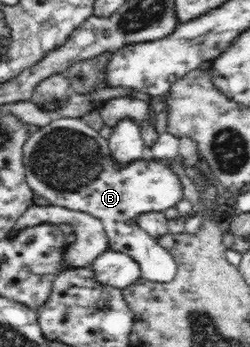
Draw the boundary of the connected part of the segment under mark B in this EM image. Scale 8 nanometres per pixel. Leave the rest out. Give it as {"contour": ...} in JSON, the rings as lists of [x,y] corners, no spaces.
{"contour":[[[59,117],[48,125],[30,132],[28,140],[22,146],[22,158],[24,158],[24,167],[26,167],[26,180],[36,198],[42,196],[52,206],[87,212],[98,218],[108,235],[108,249],[122,251],[134,258],[140,265],[142,281],[170,282],[174,280],[177,272],[177,262],[174,257],[160,244],[158,237],[150,236],[136,223],[136,218],[140,214],[152,211],[164,212],[176,206],[184,198],[180,178],[165,165],[164,161],[153,159],[142,161],[138,158],[126,166],[119,166],[112,160],[108,141],[84,120],[74,117]]]}

